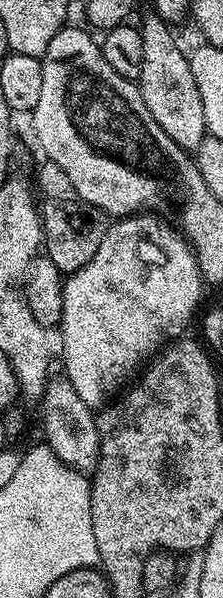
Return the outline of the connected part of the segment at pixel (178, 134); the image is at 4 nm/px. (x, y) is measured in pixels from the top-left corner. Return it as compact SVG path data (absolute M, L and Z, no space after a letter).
M149 16L145 26L140 27L143 40L143 72L139 79L143 104L147 104L147 112L187 152L196 151L202 140L207 137L203 120L203 100L199 96L199 88L195 84L195 76L191 76L189 54L177 47L173 34L169 31L170 23L160 16Z

